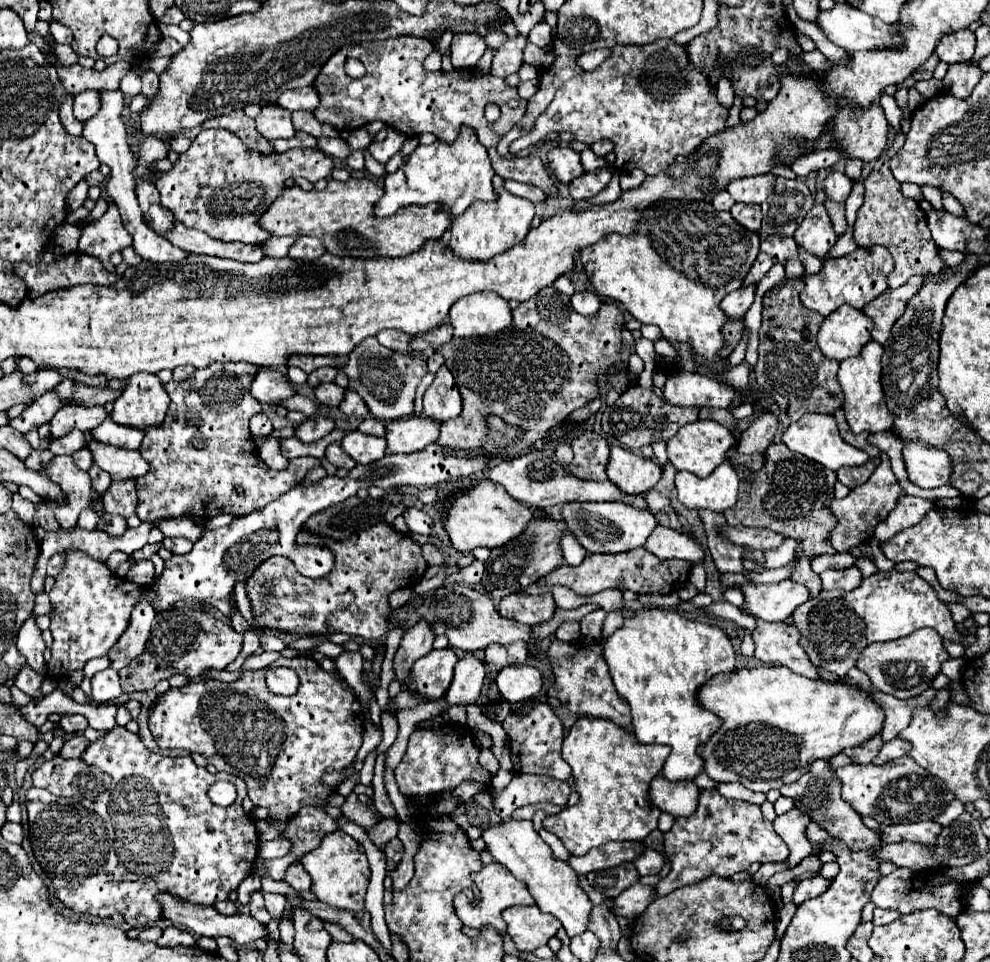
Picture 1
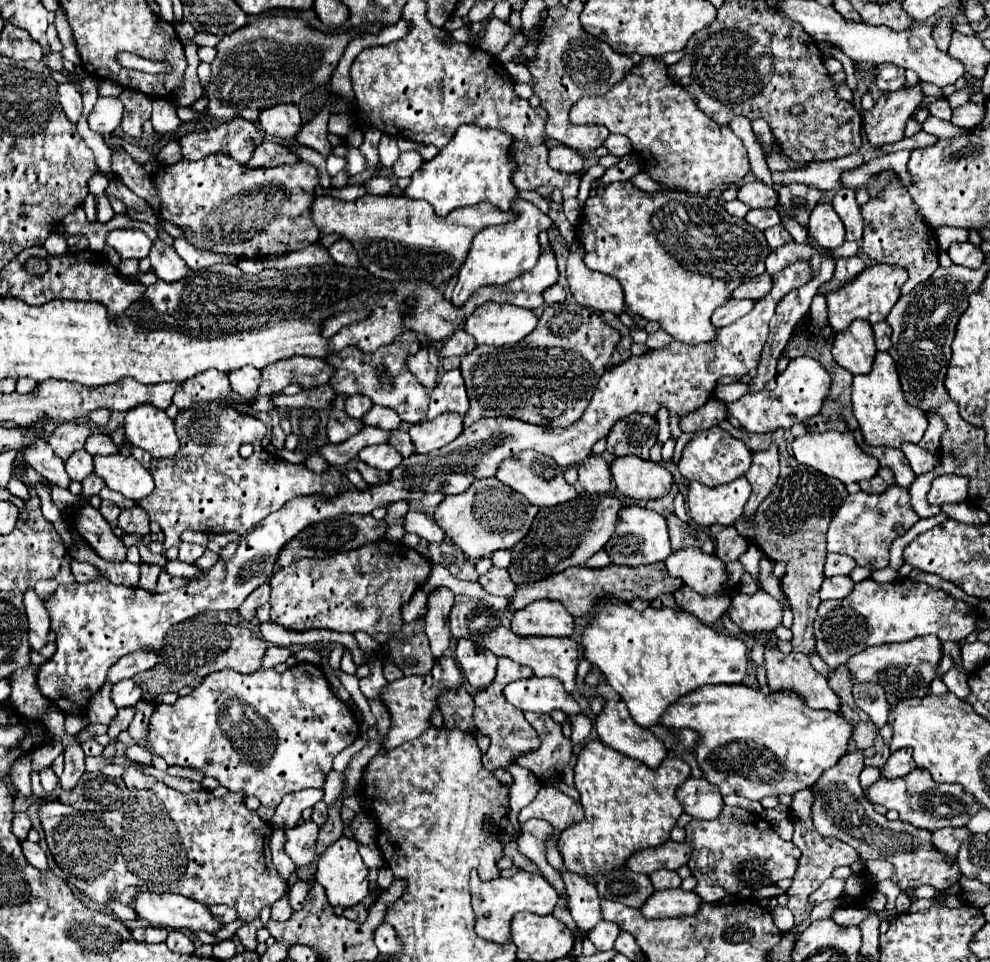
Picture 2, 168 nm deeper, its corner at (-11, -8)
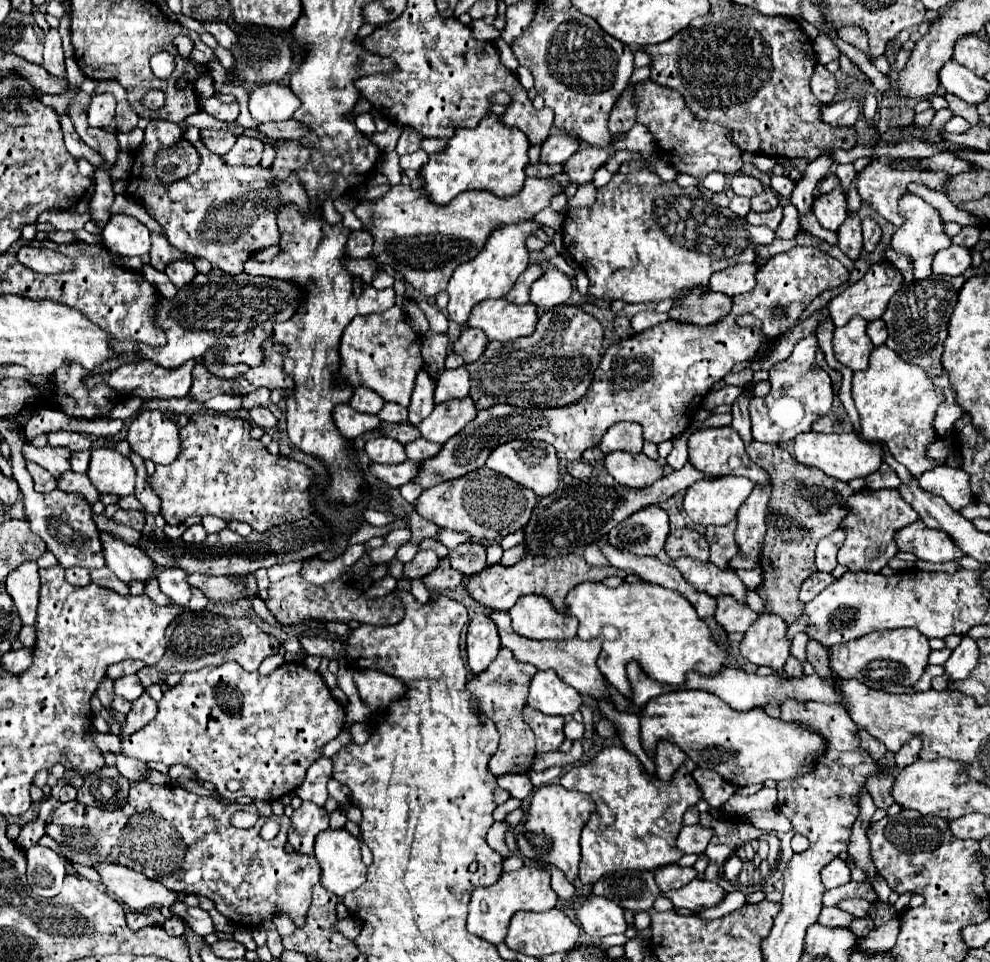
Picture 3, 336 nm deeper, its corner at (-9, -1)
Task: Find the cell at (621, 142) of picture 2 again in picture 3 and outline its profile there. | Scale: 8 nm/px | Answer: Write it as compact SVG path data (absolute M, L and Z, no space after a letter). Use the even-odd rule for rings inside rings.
M626 88L624 94L618 98L616 106L612 108L610 122L608 122L610 134L618 136L628 132L634 126L634 116L636 116L636 110L632 110L632 102L628 102L628 88Z

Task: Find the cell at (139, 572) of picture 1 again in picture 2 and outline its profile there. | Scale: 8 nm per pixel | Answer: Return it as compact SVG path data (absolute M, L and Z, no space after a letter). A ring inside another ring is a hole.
M162 571L160 577L158 577L158 593L166 593L170 589L178 589L178 587L186 585L186 581L188 579L184 579L184 577L174 577L174 575Z

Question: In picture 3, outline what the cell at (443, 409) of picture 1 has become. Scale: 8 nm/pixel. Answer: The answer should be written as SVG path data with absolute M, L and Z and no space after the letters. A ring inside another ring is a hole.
M466 368L444 370L436 382L434 402L440 404L440 402L454 400L454 398L466 398L468 390L470 390L470 376Z

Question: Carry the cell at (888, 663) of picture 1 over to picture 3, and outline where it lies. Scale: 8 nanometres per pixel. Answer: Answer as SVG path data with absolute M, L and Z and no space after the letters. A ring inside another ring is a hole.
M915 628L872 632L860 640L832 646L830 650L830 666L840 678L856 678L858 682L880 690L888 690L894 684L914 686L922 678L930 654L928 638L924 638L924 634L920 634Z

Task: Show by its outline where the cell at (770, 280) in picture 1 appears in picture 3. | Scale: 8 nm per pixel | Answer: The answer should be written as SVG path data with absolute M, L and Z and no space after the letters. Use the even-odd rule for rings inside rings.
M792 204L784 206L784 218L776 230L776 238L794 238L798 234L798 210Z

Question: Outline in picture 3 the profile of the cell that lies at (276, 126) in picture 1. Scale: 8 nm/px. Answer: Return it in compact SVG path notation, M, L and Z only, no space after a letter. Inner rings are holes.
M268 84L254 88L250 96L250 114L260 124L282 122L292 118L300 100L286 84Z

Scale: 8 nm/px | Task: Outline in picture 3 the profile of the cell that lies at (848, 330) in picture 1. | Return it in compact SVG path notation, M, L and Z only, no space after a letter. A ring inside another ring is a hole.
M854 316L846 326L834 330L834 354L836 360L850 370L864 370L872 352L872 342L866 334L866 320Z

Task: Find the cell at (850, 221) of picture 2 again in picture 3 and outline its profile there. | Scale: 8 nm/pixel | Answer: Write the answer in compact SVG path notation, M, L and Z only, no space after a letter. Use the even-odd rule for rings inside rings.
M848 212L848 218L842 222L838 230L838 248L852 260L858 258L862 250L862 230L860 216L856 212Z

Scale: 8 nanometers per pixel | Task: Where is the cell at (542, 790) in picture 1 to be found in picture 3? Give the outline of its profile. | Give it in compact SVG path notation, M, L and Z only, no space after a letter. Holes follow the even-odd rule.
M560 784L542 786L532 794L532 802L528 806L524 830L516 836L520 854L538 862L538 864L554 864L558 866L568 882L574 882L578 878L578 862L580 862L580 830L584 828L584 822L590 818L594 808L592 798L584 792L566 790Z

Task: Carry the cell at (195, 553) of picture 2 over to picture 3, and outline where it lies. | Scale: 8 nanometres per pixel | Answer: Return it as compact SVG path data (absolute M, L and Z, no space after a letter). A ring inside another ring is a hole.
M194 524L190 526L184 534L182 534L182 540L188 542L188 544L196 544L196 542L202 542L206 538L206 530L202 524Z

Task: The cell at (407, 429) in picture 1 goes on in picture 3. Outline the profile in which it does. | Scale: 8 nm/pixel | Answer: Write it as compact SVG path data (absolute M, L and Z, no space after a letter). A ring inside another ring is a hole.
M470 396L462 400L442 402L442 404L436 404L432 414L424 418L416 428L420 430L422 438L436 444L444 444L448 438L458 434L476 416L476 412L478 410L474 408L474 402Z

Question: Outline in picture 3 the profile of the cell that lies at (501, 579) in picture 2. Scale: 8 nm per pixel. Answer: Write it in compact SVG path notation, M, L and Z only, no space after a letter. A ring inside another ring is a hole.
M520 544L520 546L514 546L514 548L510 548L510 550L504 550L504 556L502 556L500 564L502 564L502 566L514 566L516 562L522 560L522 556L524 556L524 546Z

